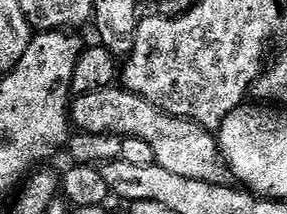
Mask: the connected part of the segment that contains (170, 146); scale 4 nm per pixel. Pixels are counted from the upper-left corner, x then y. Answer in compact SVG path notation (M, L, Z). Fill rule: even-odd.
M114 86L77 96L71 104L71 120L82 133L113 133L122 138L143 138L147 146L155 150L156 163L183 178L199 178L212 184L223 184L230 179L231 171L222 155L218 137L214 133L212 136L206 125L186 116L173 116L160 105L129 91L128 87Z

